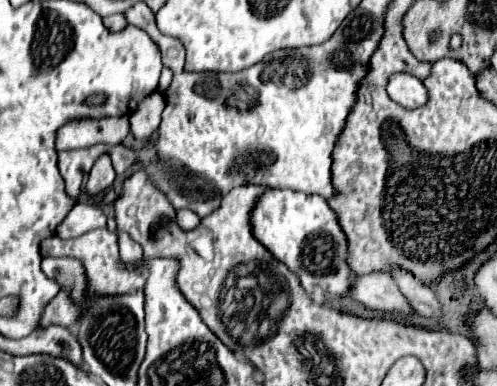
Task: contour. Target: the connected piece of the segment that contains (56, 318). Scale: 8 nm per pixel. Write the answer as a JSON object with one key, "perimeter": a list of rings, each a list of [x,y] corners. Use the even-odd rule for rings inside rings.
{"perimeter":[[[60,292],[48,306],[46,306],[46,310],[44,310],[44,318],[42,318],[42,326],[46,326],[46,324],[62,324],[62,326],[66,326],[66,328],[70,328],[74,322],[76,322],[76,318],[78,318],[78,314],[80,314],[80,310],[76,308],[76,306],[72,306],[72,300],[70,300],[70,296],[68,296],[68,292]]]}

